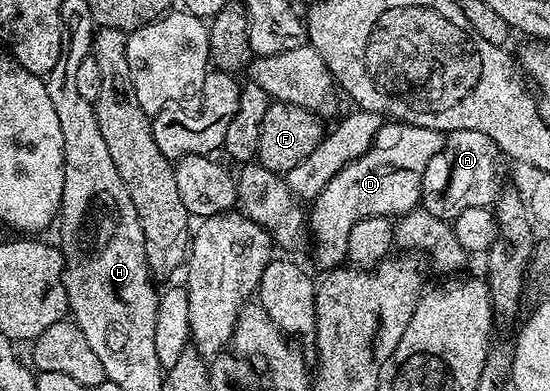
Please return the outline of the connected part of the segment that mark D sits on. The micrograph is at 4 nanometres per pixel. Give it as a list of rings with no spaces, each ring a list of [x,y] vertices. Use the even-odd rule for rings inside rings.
[[[402,122],[386,123],[375,139],[375,147],[331,179],[329,186],[325,186],[325,190],[321,190],[321,194],[315,197],[310,205],[311,210],[309,208],[309,232],[312,237],[315,235],[315,260],[323,270],[338,268],[347,260],[350,230],[357,222],[370,216],[398,218],[420,207],[427,163],[432,160],[433,154],[441,151],[444,139],[444,133],[437,130]]]

